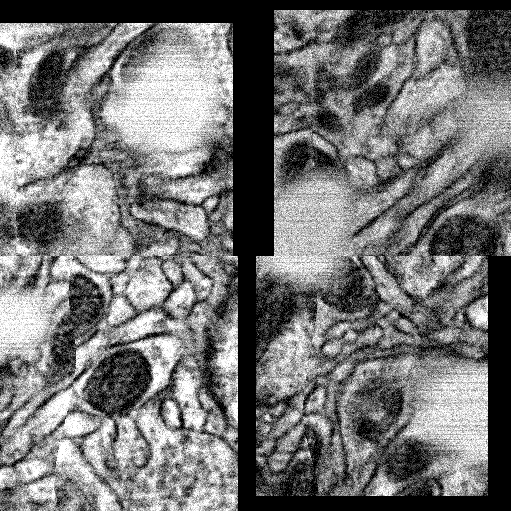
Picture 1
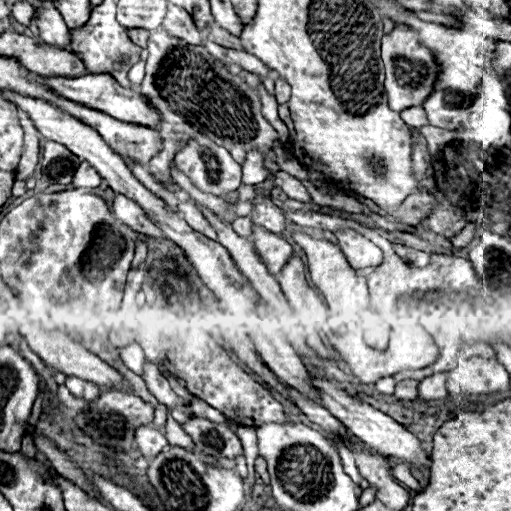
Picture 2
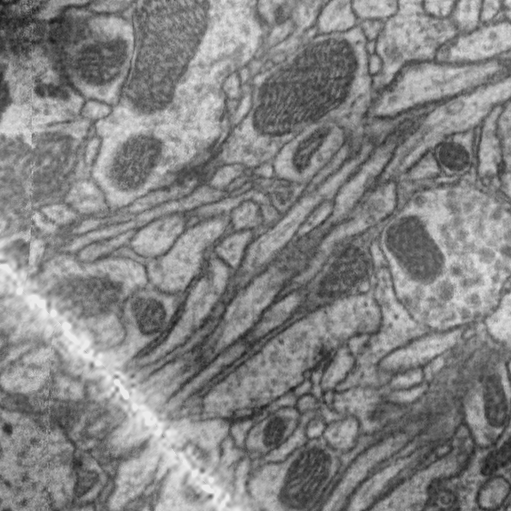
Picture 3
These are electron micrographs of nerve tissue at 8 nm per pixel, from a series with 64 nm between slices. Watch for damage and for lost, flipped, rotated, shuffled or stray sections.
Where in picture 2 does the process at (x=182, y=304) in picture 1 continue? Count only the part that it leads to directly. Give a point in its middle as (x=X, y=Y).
(x=52, y=31)

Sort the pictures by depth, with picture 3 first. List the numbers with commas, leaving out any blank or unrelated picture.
3, 2, 1

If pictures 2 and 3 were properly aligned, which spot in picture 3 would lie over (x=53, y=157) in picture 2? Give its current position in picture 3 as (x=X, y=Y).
(x=461, y=150)

